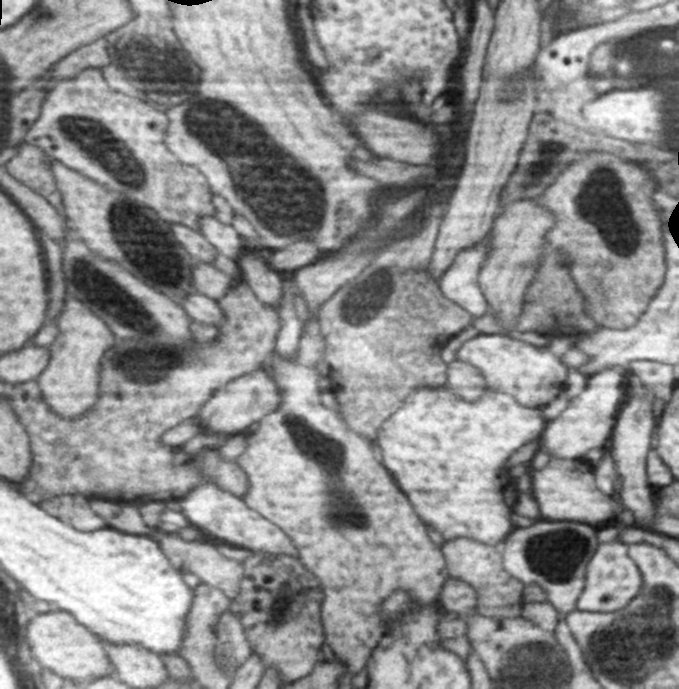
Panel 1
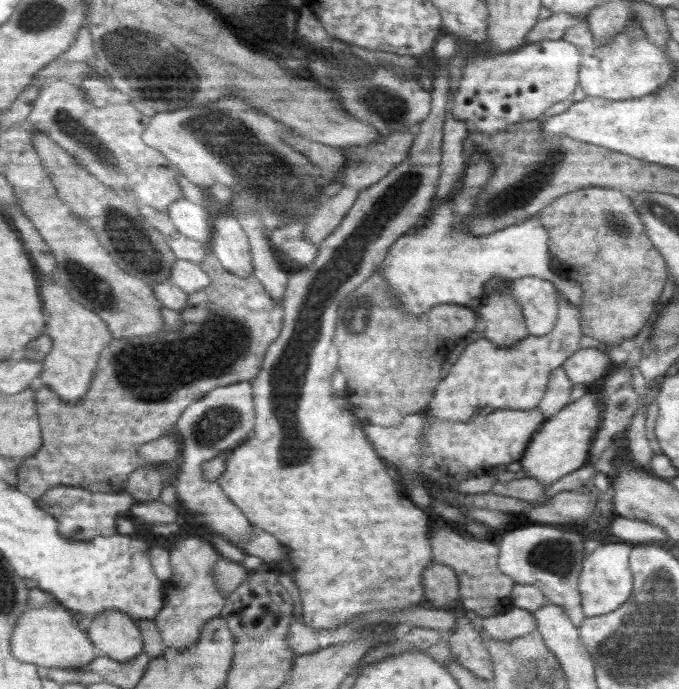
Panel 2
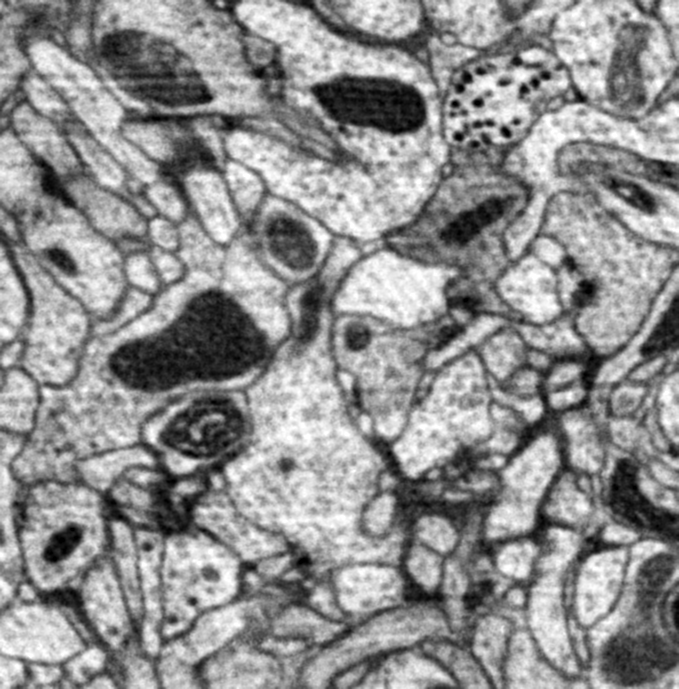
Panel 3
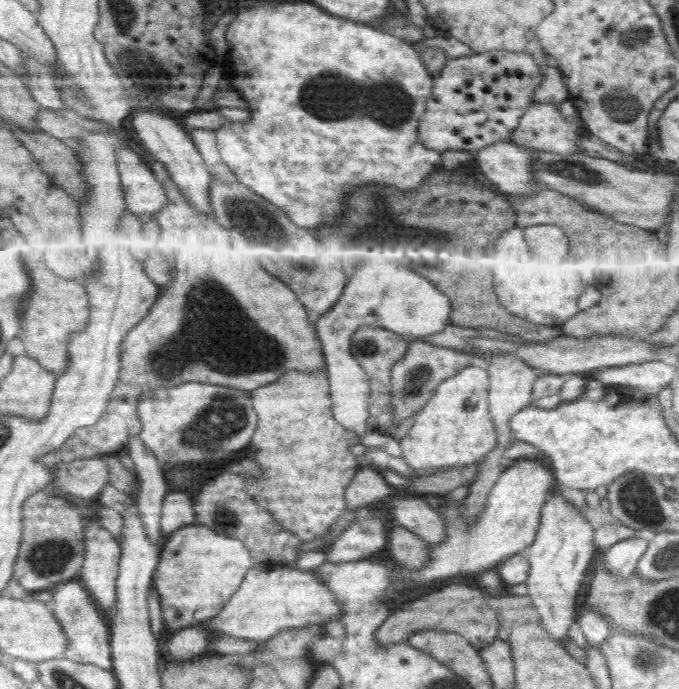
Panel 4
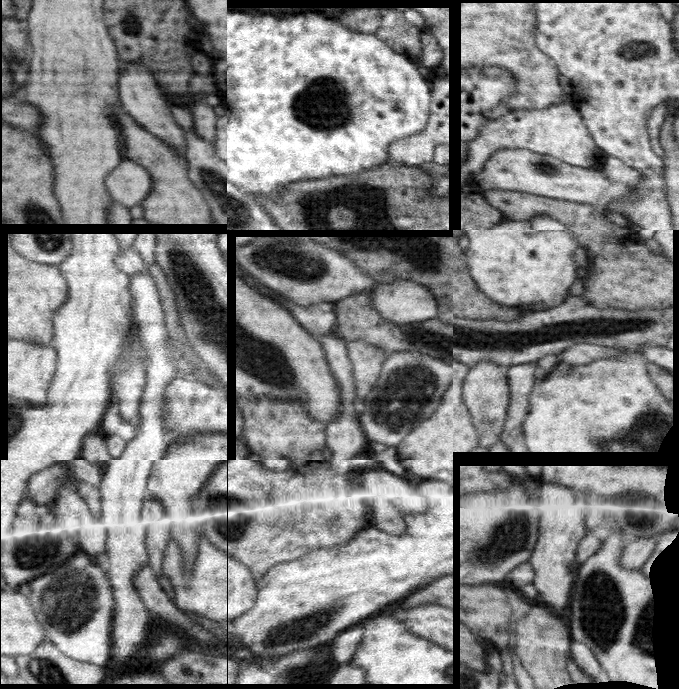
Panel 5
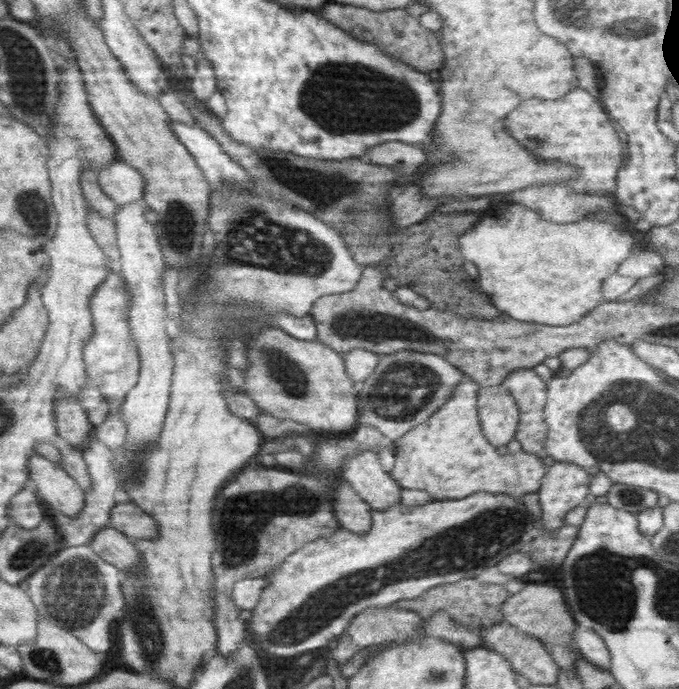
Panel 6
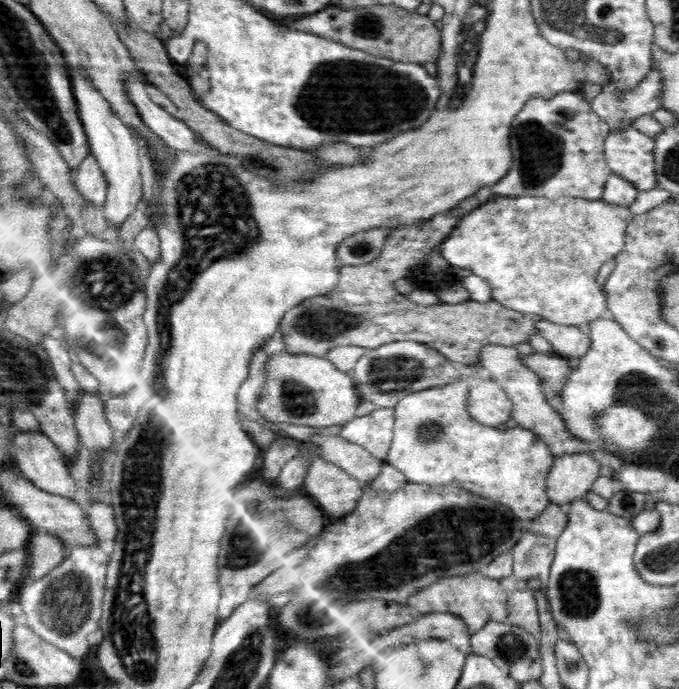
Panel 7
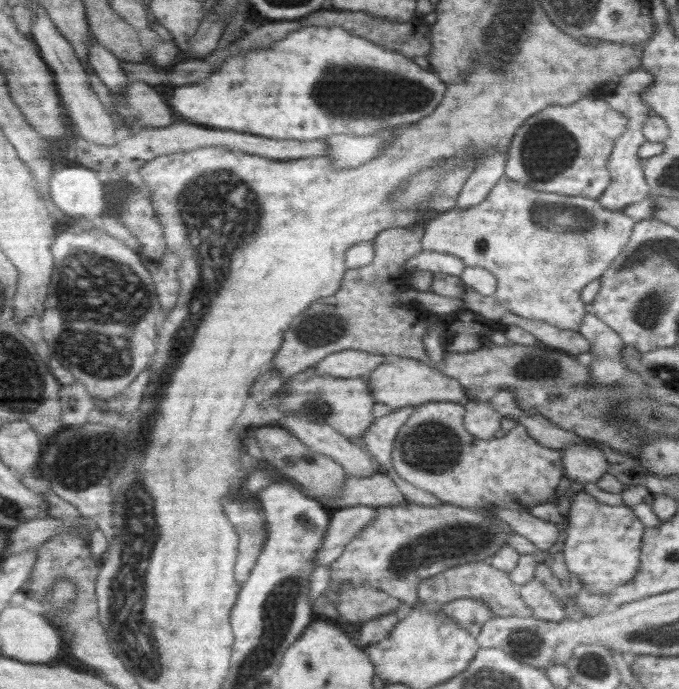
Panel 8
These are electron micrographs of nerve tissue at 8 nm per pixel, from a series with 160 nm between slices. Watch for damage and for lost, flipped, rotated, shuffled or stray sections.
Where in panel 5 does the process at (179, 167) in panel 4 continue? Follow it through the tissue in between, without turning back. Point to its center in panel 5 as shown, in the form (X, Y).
(141, 98)

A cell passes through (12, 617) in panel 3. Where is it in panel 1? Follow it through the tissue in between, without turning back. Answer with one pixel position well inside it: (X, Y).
(61, 644)

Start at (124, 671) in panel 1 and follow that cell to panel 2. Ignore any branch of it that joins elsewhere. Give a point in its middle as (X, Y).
(120, 639)

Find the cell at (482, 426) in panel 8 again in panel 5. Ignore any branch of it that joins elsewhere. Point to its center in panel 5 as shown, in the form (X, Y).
(487, 387)

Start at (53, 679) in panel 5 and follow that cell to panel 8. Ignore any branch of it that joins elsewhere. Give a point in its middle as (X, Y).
(27, 637)

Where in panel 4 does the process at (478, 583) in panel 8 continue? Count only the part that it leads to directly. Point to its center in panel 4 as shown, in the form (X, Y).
(459, 609)

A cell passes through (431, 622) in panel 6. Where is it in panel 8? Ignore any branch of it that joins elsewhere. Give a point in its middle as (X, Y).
(472, 613)

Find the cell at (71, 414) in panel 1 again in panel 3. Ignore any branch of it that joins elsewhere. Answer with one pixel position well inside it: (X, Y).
(57, 338)

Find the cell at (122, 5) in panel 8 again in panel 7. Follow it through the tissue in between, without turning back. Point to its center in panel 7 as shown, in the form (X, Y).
(143, 4)

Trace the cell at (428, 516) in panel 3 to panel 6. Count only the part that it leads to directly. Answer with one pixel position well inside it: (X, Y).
(365, 473)

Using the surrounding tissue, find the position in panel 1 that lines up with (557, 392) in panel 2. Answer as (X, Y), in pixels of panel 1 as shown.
(559, 390)

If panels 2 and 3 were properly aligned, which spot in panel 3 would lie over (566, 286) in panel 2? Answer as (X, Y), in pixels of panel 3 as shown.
(565, 285)

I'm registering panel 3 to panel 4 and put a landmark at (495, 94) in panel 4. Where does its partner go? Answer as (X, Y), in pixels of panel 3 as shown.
(502, 97)

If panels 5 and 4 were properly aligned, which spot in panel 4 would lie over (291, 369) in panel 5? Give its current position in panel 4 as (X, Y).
(295, 364)

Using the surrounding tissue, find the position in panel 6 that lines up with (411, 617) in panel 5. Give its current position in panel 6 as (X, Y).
(382, 631)

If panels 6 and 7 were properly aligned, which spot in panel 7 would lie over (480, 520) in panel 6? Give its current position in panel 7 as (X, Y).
(477, 512)

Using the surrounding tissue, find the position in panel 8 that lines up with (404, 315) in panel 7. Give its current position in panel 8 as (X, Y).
(413, 318)

